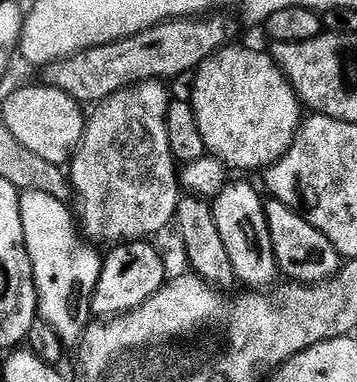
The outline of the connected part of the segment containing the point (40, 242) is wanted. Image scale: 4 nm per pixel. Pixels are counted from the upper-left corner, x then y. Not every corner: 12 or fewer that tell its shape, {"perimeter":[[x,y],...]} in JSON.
{"perimeter":[[19,195],[39,317],[71,348],[103,257],[65,201]]}

